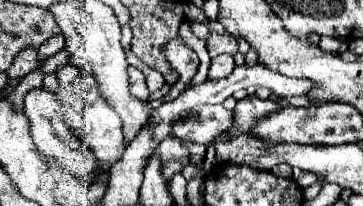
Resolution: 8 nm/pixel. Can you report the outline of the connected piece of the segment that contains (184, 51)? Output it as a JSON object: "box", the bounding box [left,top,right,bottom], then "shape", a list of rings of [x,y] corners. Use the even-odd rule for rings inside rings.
{"box":[163,37,199,101],"shape":[[[175,37],[171,41],[167,41],[163,45],[163,53],[169,61],[169,65],[179,73],[179,79],[175,85],[171,85],[169,93],[165,95],[165,101],[173,101],[177,99],[185,89],[191,87],[191,81],[197,73],[197,67],[199,67],[199,57],[197,53],[185,43],[183,37]]]}

